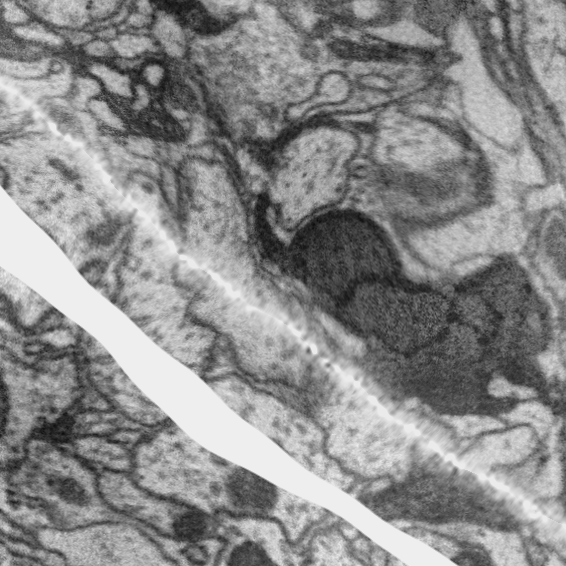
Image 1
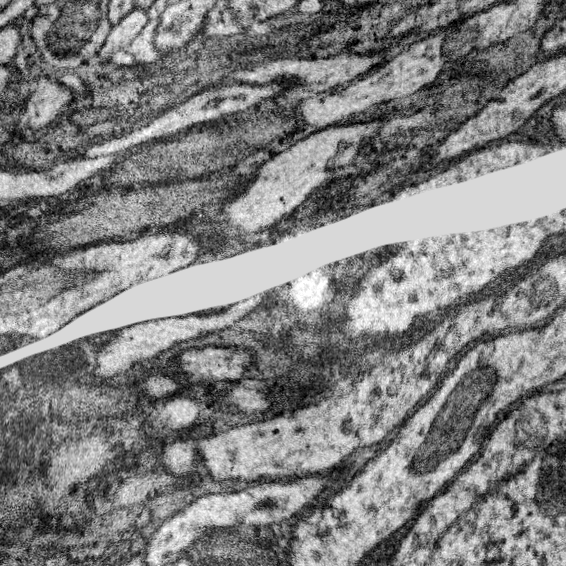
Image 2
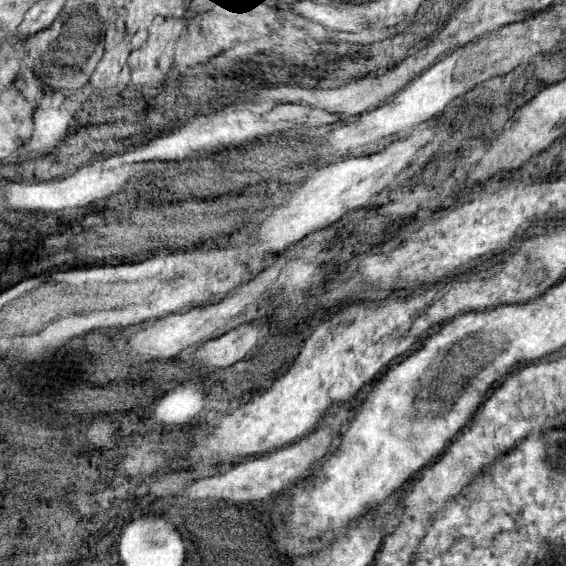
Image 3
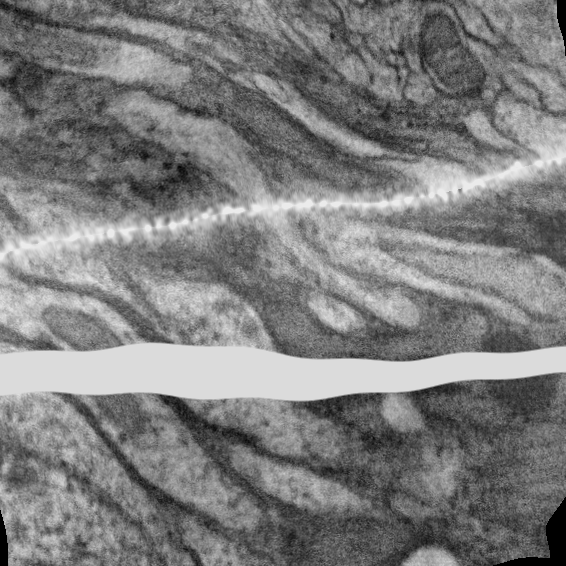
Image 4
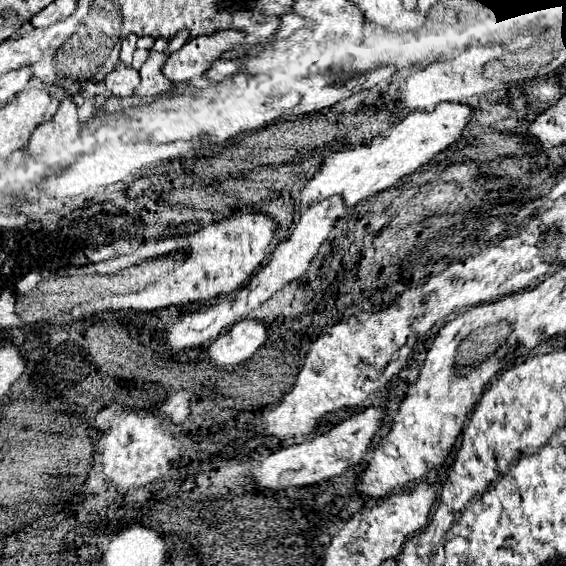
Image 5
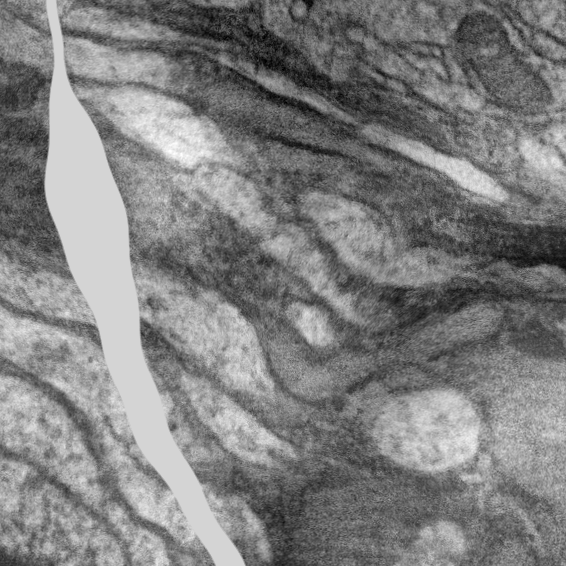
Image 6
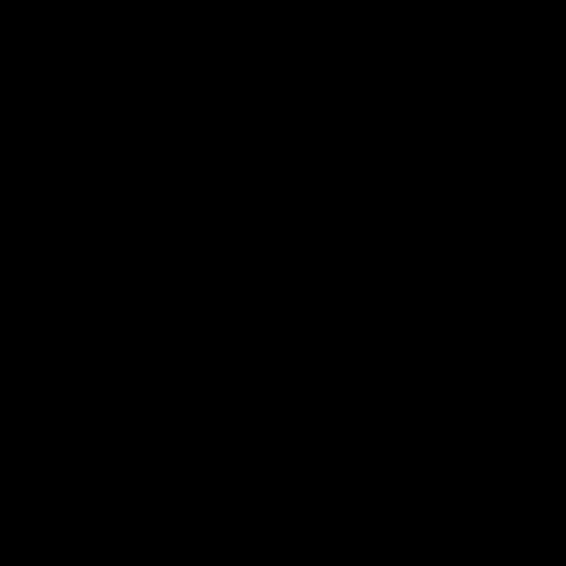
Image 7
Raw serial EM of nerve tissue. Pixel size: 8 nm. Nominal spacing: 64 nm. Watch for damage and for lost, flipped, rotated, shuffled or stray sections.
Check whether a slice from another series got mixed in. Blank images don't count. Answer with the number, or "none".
1

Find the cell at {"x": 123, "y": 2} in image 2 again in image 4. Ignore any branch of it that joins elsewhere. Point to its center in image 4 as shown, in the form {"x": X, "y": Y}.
{"x": 413, "y": 58}

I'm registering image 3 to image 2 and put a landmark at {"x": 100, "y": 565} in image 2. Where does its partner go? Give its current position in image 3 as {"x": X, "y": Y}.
{"x": 105, "y": 524}

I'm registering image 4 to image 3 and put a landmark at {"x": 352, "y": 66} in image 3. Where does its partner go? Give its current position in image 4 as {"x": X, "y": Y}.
{"x": 214, "y": 18}

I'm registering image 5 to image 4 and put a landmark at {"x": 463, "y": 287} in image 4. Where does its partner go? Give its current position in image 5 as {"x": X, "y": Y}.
{"x": 110, "y": 302}

